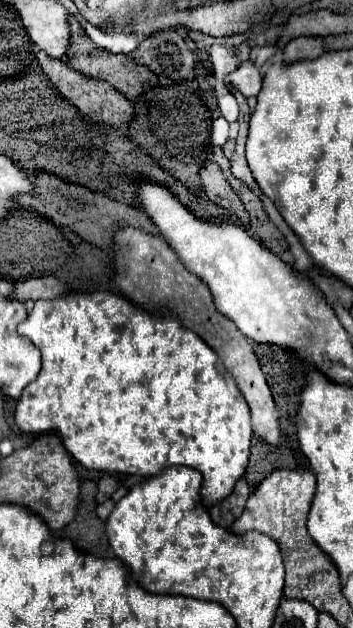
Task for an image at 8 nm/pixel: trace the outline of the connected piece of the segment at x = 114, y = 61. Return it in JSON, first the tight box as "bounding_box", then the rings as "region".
{"bounding_box":[68,34,158,100],"region":[[[80,34],[80,36],[72,36],[70,38],[70,62],[68,66],[78,70],[80,74],[88,76],[88,78],[96,78],[96,80],[104,80],[108,82],[110,86],[114,86],[122,96],[126,96],[128,100],[134,100],[138,98],[142,92],[146,92],[148,88],[154,88],[158,86],[158,76],[154,76],[154,72],[142,68],[142,64],[136,64],[132,56],[122,56],[122,54],[110,54],[110,52],[104,52],[100,48],[96,48],[96,44],[86,36],[86,34]]]}

